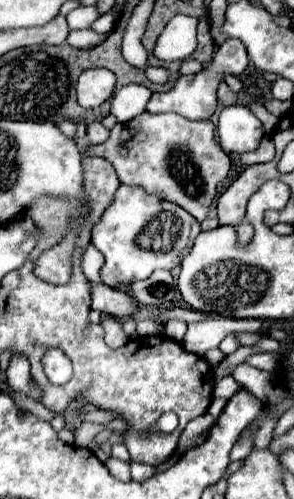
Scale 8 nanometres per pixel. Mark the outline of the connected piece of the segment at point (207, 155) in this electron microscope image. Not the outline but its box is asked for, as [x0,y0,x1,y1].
[86,112,230,222]

